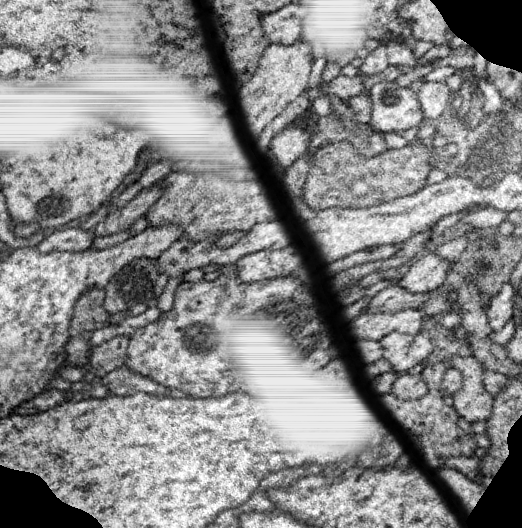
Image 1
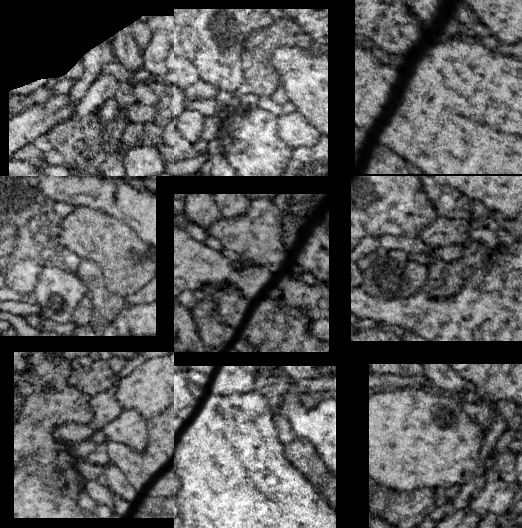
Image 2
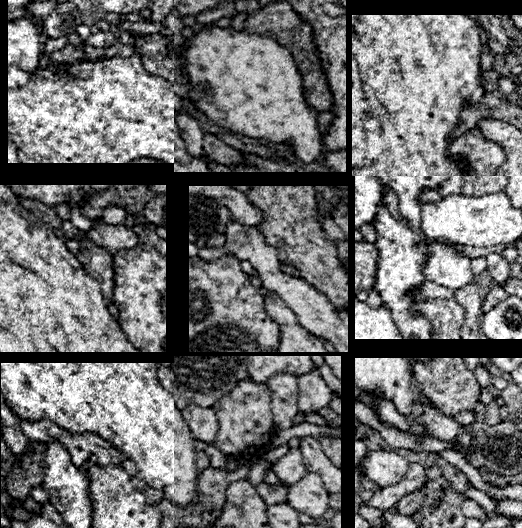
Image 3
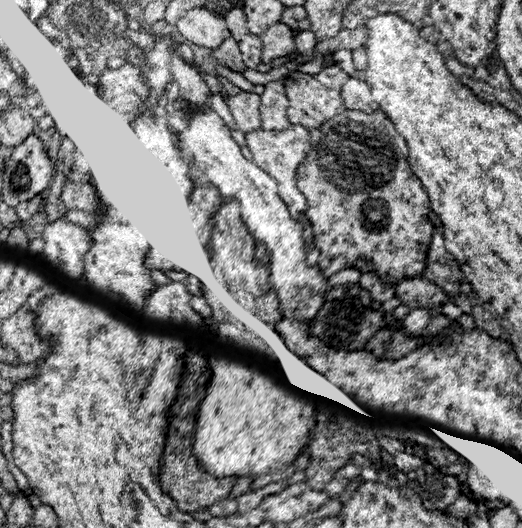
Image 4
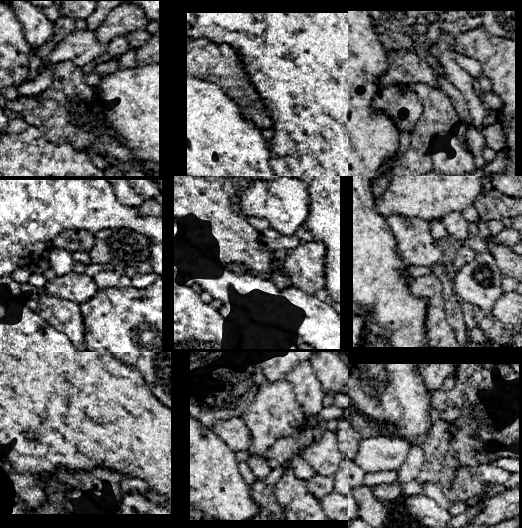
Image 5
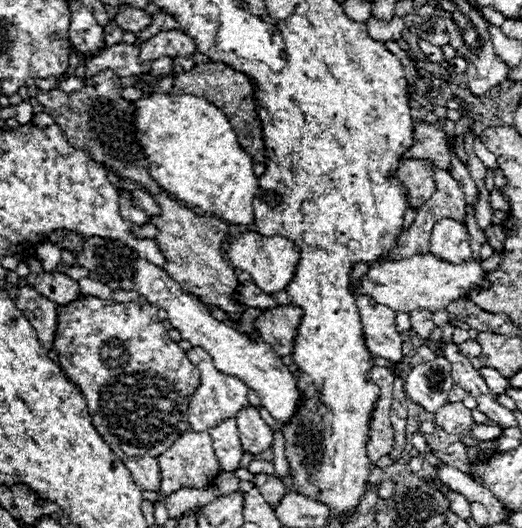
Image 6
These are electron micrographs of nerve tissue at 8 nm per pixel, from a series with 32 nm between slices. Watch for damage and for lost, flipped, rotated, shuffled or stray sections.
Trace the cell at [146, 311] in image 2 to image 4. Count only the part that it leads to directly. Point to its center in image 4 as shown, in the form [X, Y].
[65, 245]

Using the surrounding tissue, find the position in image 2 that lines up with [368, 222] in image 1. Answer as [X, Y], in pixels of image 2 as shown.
[127, 209]

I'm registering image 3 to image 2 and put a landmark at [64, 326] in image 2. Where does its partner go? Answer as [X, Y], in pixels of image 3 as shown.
[516, 294]

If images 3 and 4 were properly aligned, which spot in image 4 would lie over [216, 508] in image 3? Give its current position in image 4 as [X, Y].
[354, 12]

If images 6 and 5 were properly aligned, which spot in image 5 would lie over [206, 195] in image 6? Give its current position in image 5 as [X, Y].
[223, 170]

